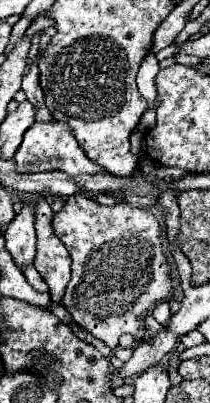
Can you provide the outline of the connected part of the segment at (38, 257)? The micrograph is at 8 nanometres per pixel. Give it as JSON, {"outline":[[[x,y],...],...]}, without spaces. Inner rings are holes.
{"outline":[[[19,192],[19,198],[21,200],[33,200],[37,204],[35,206],[37,254],[35,254],[33,266],[37,268],[41,278],[49,284],[51,300],[61,302],[65,286],[69,282],[69,274],[71,274],[71,258],[69,258],[69,252],[63,246],[63,242],[51,230],[51,220],[53,220],[51,206],[47,204],[47,200],[43,196],[37,196],[37,194]]]}

